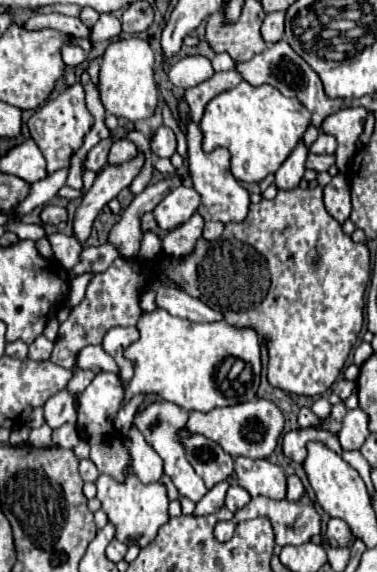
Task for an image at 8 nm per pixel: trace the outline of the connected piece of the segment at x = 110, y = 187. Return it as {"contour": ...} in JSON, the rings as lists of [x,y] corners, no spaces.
{"contour":[[[138,154],[128,164],[120,164],[120,166],[108,166],[106,170],[102,168],[102,172],[98,172],[98,178],[94,182],[94,186],[84,194],[80,206],[76,208],[74,218],[78,218],[78,222],[72,220],[72,236],[84,244],[90,236],[94,218],[98,216],[98,212],[112,200],[118,196],[118,192],[126,186],[130,186],[130,182],[136,178],[144,166],[144,156]]]}

